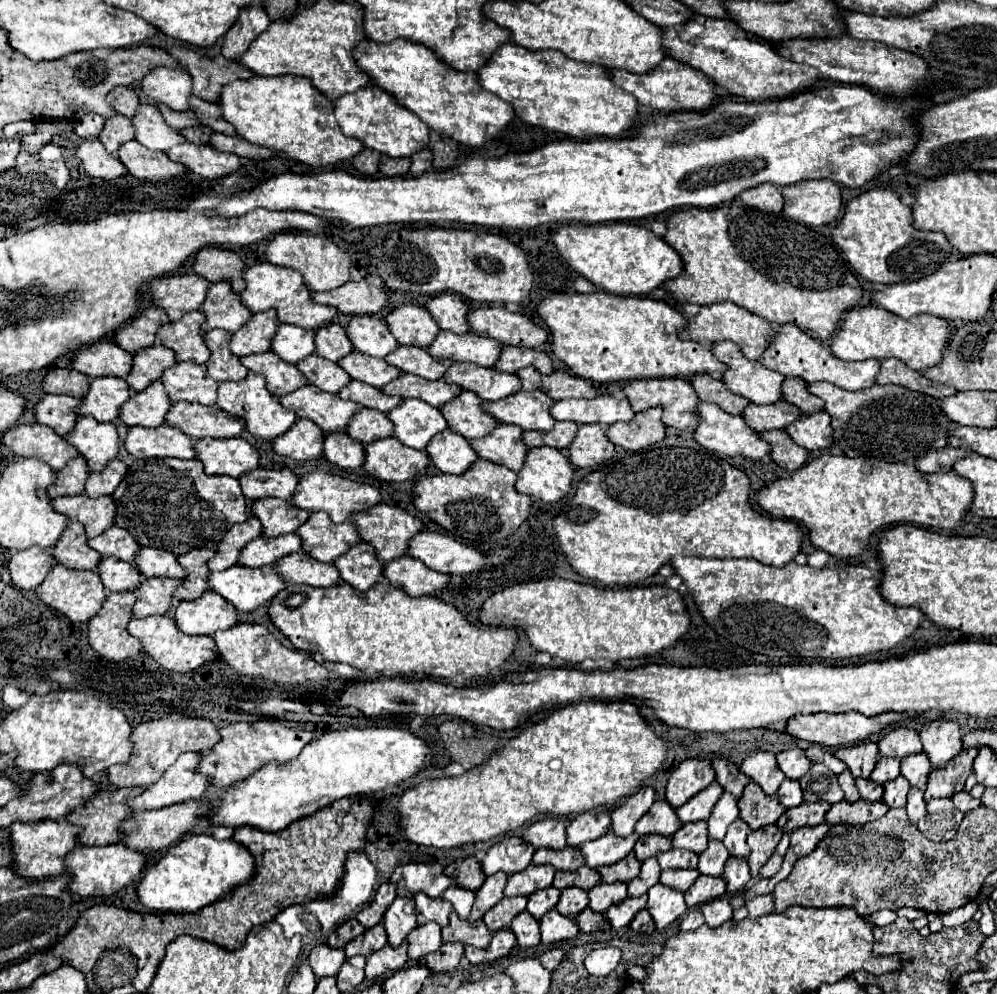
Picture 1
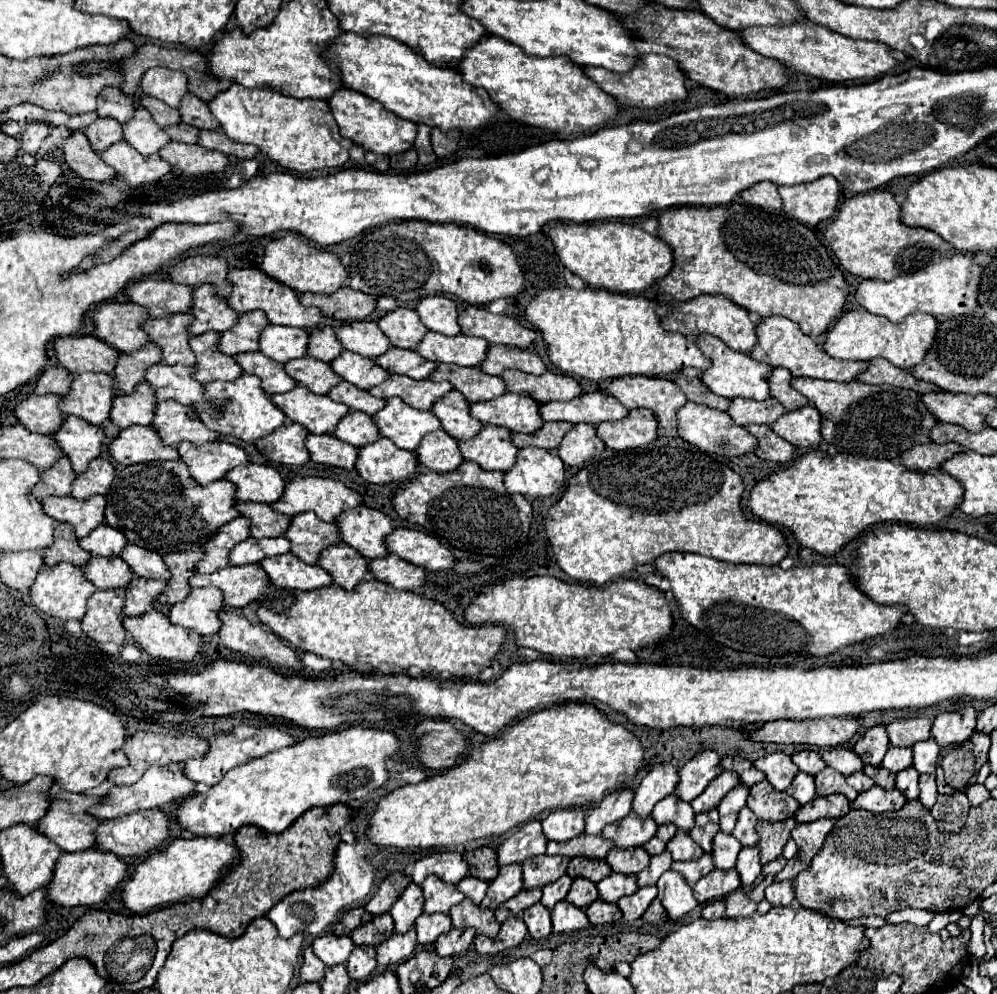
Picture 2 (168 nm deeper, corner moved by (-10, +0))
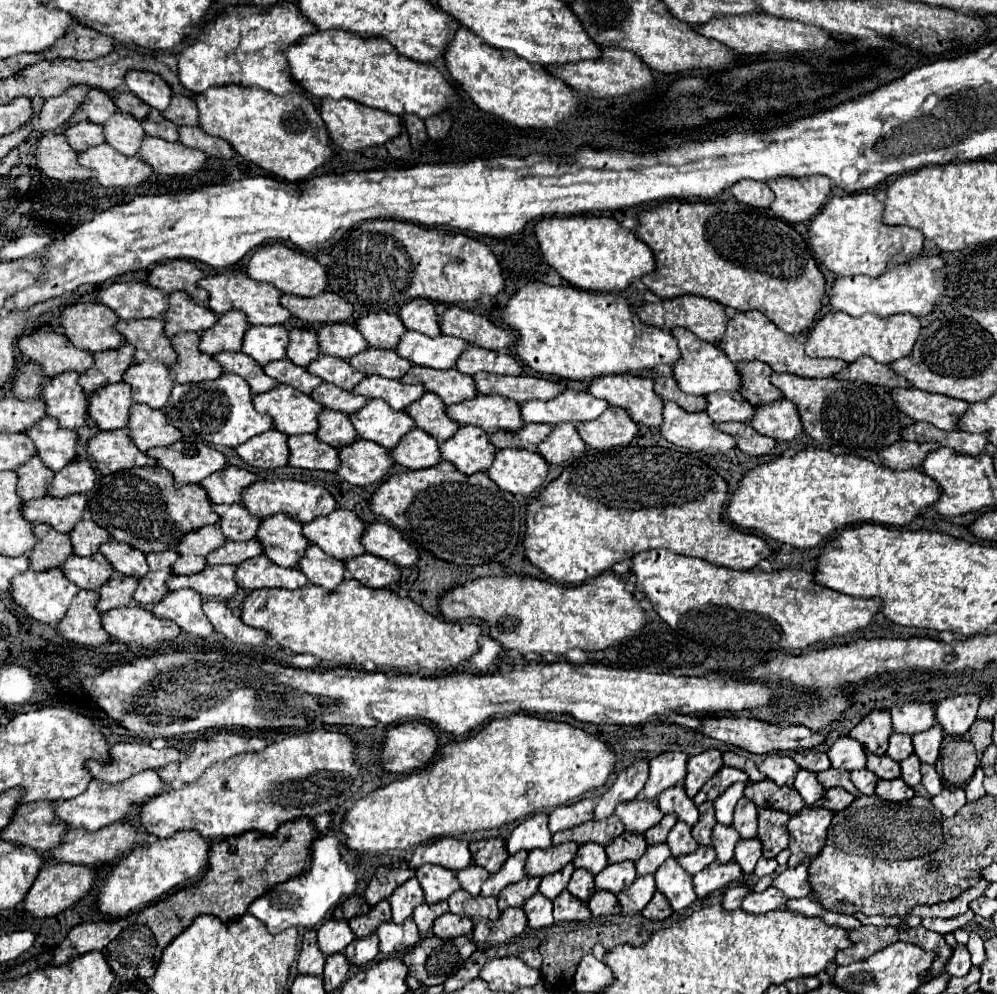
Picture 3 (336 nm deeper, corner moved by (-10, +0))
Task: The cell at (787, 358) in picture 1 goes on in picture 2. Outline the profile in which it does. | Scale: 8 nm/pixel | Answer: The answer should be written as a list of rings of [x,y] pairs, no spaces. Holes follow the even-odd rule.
[[[763,318],[757,324],[757,346],[749,356],[753,356],[759,362],[765,362],[769,366],[783,366],[787,368],[793,376],[803,376],[803,378],[821,378],[821,374],[829,374],[825,380],[835,380],[835,382],[851,382],[857,380],[861,372],[869,368],[869,362],[845,362],[845,360],[835,360],[831,358],[813,338],[803,334],[799,326],[793,320],[787,318]]]

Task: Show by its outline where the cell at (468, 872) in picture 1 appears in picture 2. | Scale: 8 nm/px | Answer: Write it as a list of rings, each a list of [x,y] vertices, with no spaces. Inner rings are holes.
[[[479,848],[479,850],[467,852],[465,862],[469,864],[469,876],[485,882],[491,882],[499,872],[497,854],[491,848]]]

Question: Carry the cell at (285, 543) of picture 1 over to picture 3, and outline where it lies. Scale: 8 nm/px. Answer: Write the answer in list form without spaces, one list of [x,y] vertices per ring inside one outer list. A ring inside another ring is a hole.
[[[247,540],[247,542],[225,542],[223,546],[219,546],[217,550],[209,552],[207,556],[207,564],[209,566],[217,566],[217,564],[241,564],[247,558],[253,556],[261,556],[261,544],[257,544],[257,540]]]

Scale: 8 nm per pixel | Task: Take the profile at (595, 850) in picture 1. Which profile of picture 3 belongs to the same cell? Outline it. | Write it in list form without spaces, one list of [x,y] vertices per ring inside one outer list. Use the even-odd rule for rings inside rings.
[[[633,798],[629,802],[623,802],[615,808],[615,814],[621,818],[627,832],[639,832],[639,834],[643,834],[653,824],[659,824],[663,818],[657,800],[647,798]]]

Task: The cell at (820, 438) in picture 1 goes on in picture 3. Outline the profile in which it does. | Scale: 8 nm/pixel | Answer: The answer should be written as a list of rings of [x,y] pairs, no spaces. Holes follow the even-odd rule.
[[[785,398],[773,400],[771,404],[765,404],[765,406],[757,406],[749,424],[759,434],[765,434],[769,438],[783,440],[783,442],[789,442],[803,432],[797,410]]]

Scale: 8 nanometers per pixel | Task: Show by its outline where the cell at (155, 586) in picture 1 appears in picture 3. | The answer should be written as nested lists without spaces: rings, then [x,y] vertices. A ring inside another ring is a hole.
[[[115,574],[111,576],[97,592],[99,592],[99,602],[97,610],[107,612],[109,608],[119,608],[119,606],[129,606],[133,600],[133,592],[137,588],[137,580],[131,576],[121,576]]]

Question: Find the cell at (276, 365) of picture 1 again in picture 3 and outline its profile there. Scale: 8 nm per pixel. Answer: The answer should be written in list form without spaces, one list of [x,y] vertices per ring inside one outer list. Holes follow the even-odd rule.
[[[219,352],[213,356],[213,360],[219,362],[219,366],[225,372],[241,376],[251,386],[253,394],[261,394],[261,392],[267,392],[269,388],[277,386],[277,382],[269,380],[265,376],[265,372],[261,372],[261,366],[253,358],[245,356],[243,352]]]

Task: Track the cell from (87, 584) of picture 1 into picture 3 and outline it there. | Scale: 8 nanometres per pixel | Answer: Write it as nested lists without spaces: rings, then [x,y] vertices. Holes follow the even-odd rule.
[[[49,568],[43,572],[27,570],[23,574],[17,574],[11,580],[11,596],[13,596],[15,604],[19,604],[29,618],[49,624],[49,626],[55,626],[57,620],[61,620],[65,608],[69,606],[69,600],[73,600],[73,596],[77,592],[79,592],[79,588],[73,582],[65,580],[65,574],[59,568]]]

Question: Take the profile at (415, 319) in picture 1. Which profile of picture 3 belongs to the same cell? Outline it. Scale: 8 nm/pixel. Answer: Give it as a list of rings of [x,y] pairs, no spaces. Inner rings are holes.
[[[377,312],[367,314],[357,320],[357,330],[363,334],[369,346],[377,348],[395,348],[399,342],[399,336],[405,334],[405,328],[401,326],[401,320],[397,320],[397,314],[389,312]],[[383,344],[383,346],[379,346]]]

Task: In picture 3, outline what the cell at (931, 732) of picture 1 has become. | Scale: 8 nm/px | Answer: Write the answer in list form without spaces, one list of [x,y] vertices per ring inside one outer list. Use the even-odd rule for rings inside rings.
[[[959,694],[949,696],[937,704],[937,722],[943,726],[945,734],[965,734],[977,718],[979,696]]]

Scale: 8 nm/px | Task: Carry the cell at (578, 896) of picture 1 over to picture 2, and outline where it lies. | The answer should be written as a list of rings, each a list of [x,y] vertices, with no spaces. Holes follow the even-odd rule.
[[[575,878],[573,884],[571,884],[571,890],[567,894],[567,902],[577,906],[577,908],[587,908],[591,902],[595,902],[599,898],[597,894],[597,888],[591,880],[585,880],[585,878]]]

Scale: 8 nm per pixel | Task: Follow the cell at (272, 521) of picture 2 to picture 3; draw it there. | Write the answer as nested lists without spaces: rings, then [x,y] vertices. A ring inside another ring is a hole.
[[[213,504],[213,510],[219,514],[219,528],[227,540],[249,540],[257,534],[257,520],[249,516],[241,504]]]

